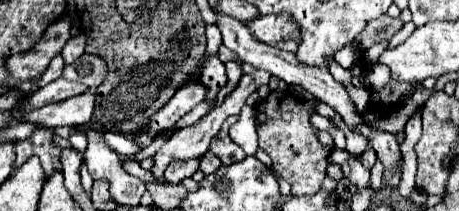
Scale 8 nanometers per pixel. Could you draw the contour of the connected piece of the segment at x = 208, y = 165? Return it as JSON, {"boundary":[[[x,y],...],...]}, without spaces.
{"boundary":[[[207,151],[205,155],[203,155],[203,159],[201,159],[201,163],[199,163],[199,169],[205,173],[205,175],[209,175],[209,173],[213,173],[213,171],[217,171],[221,167],[221,161],[211,153],[211,151]]]}

